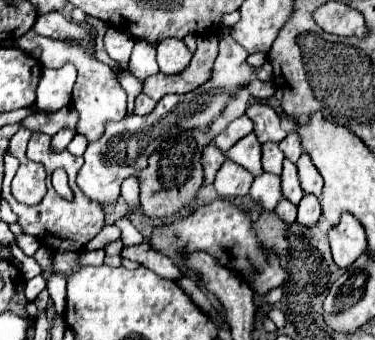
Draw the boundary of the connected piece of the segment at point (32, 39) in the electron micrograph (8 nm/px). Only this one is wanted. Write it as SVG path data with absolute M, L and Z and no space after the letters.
M33 29L27 31L21 39L17 39L17 47L27 51L27 53L31 53L33 47L41 47L43 53L41 53L39 61L43 63L43 67L45 65L59 65L61 67L65 61L71 61L77 67L77 81L75 81L75 87L73 87L73 103L71 105L79 113L75 133L83 135L87 141L97 141L101 137L107 121L121 121L127 115L127 93L119 85L111 67L97 61L95 57L87 55L81 47L73 47L73 45L67 45L63 41L41 37Z

